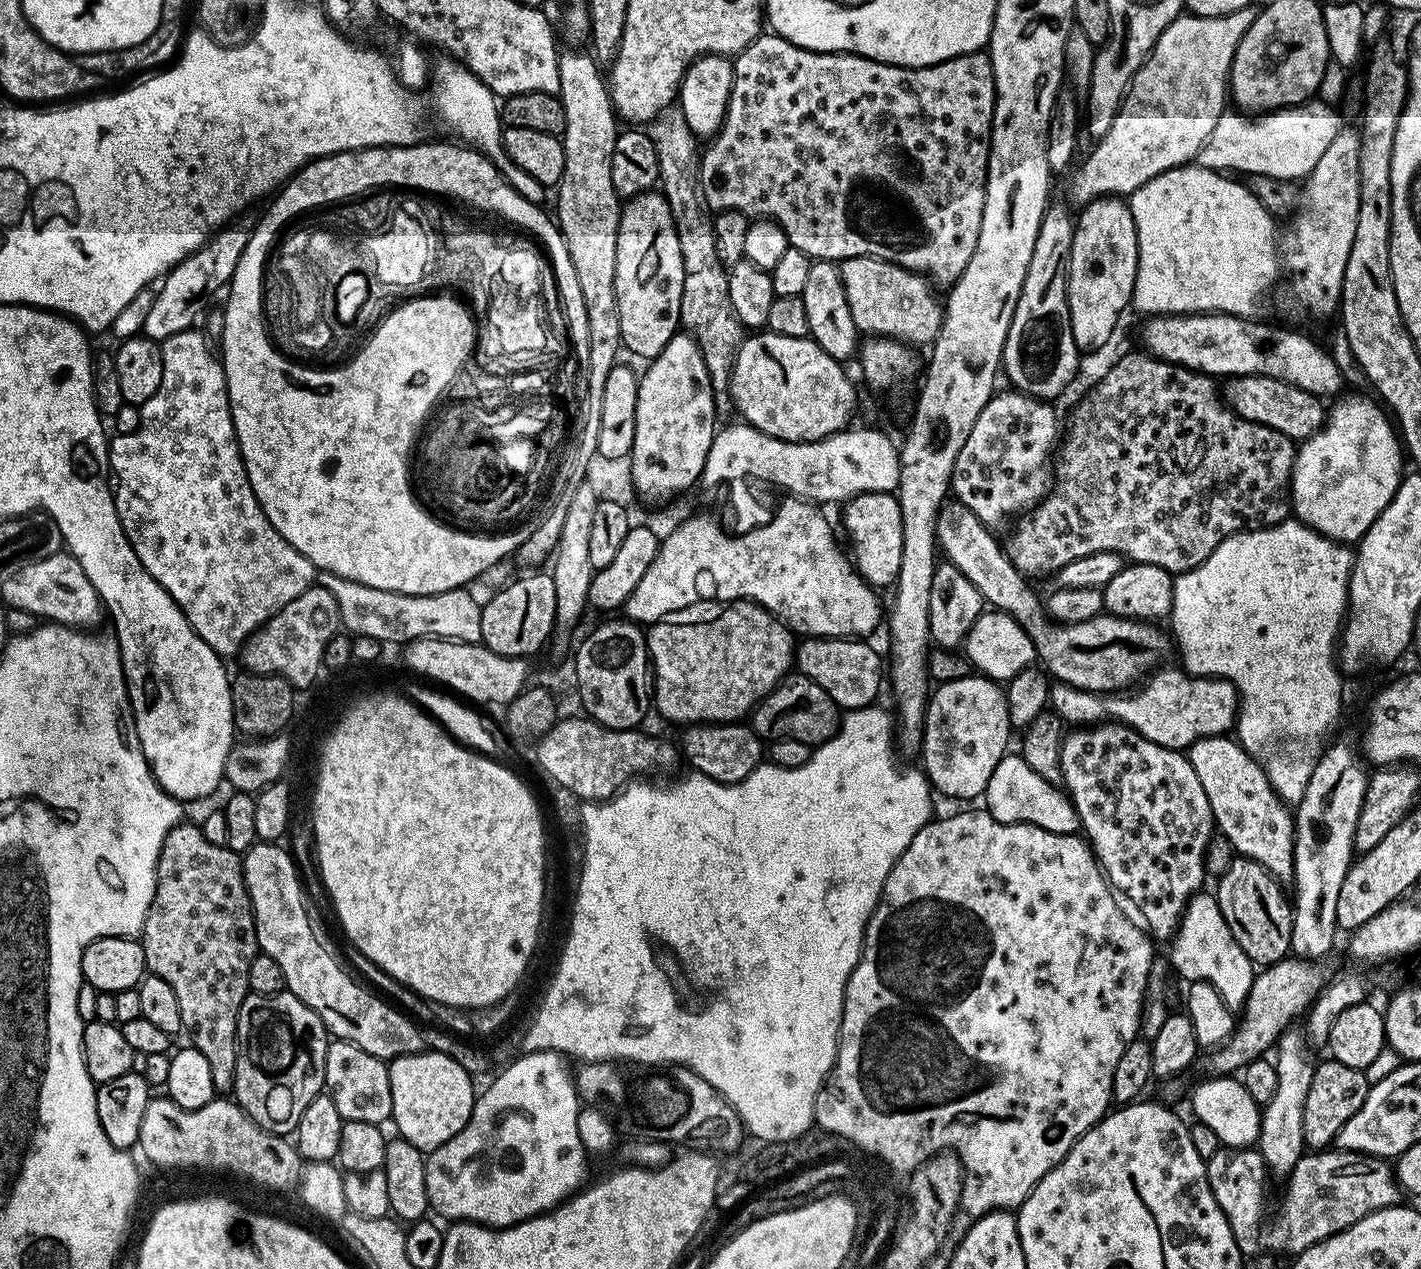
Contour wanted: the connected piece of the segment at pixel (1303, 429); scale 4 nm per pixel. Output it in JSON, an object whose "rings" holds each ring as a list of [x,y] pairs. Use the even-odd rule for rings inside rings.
{"rings":[[[1233,376],[1223,385],[1222,392],[1226,403],[1236,415],[1278,430],[1294,442],[1309,440],[1326,419],[1326,404],[1323,399],[1284,380],[1269,376]]]}

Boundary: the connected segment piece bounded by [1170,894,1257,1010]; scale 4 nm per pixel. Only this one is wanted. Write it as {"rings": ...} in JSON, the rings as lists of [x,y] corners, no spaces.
{"rings":[[[1197,894],[1193,896],[1192,901],[1186,906],[1184,916],[1180,919],[1180,929],[1176,931],[1175,936],[1170,941],[1170,964],[1180,976],[1185,976],[1185,981],[1205,980],[1222,994],[1222,1002],[1233,1010],[1243,1009],[1246,998],[1250,994],[1250,986],[1256,980],[1257,969],[1254,967],[1252,959],[1234,942],[1234,934],[1230,934],[1230,926],[1226,926],[1226,918],[1222,918],[1222,910],[1218,906],[1215,895]]]}

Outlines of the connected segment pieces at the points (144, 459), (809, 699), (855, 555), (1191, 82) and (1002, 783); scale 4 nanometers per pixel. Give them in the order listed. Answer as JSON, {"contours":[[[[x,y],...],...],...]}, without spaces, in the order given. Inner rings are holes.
{"contours":[[[[190,327],[185,332],[170,334],[170,338],[159,341],[162,350],[162,386],[158,386],[158,390],[154,390],[154,398],[139,405],[140,425],[132,433],[116,434],[111,437],[108,446],[108,466],[111,479],[114,481],[116,513],[122,522],[122,530],[126,534],[134,554],[138,554],[142,566],[146,566],[146,570],[150,570],[150,574],[162,585],[166,594],[170,594],[170,598],[174,598],[174,602],[180,607],[186,622],[190,622],[190,626],[198,634],[198,638],[202,638],[202,642],[206,642],[206,646],[213,648],[220,657],[229,658],[228,656],[234,655],[235,652],[237,655],[243,649],[245,641],[259,630],[269,618],[278,614],[278,610],[282,610],[282,606],[294,602],[294,598],[298,598],[298,594],[306,594],[306,590],[313,587],[314,581],[317,579],[318,570],[302,553],[294,550],[294,546],[290,546],[290,542],[286,542],[286,538],[282,538],[282,534],[278,534],[278,530],[274,530],[270,518],[266,518],[252,485],[248,482],[246,466],[240,453],[240,443],[236,437],[236,427],[228,397],[224,365],[221,357],[217,353],[216,356],[212,353],[212,348],[208,345],[207,340],[209,337],[203,331],[201,331],[202,333],[196,331],[195,327]]],[[[798,670],[785,676],[768,695],[762,697],[760,703],[750,713],[751,728],[765,742],[794,738],[794,742],[806,742],[810,746],[824,744],[838,731],[841,723],[842,712],[841,709],[836,707],[834,698],[830,698],[830,694],[826,694],[826,690],[822,690],[822,686],[818,686],[818,682],[806,678]]],[[[867,492],[847,501],[843,508],[844,528],[852,539],[850,556],[855,571],[873,589],[881,590],[887,584],[888,587],[895,585],[902,558],[902,514],[899,499],[887,492]]],[[[1249,4],[1234,14],[1181,14],[1172,20],[1170,26],[1159,36],[1143,66],[1136,71],[1114,118],[1114,124],[1103,138],[1093,145],[1094,150],[1069,182],[1067,199],[1073,205],[1083,206],[1089,204],[1093,198],[1104,198],[1109,194],[1131,194],[1146,182],[1150,182],[1150,178],[1168,169],[1183,167],[1195,159],[1214,130],[1218,118],[1226,110],[1233,56],[1238,42],[1254,24],[1257,14],[1258,10]]],[[[1005,754],[1000,759],[994,774],[990,774],[987,795],[992,796],[992,816],[1003,824],[1033,824],[1054,834],[1076,834],[1081,831],[1080,815],[1071,796],[1057,785],[1046,782],[1042,774],[1034,774],[1019,754]]]]}

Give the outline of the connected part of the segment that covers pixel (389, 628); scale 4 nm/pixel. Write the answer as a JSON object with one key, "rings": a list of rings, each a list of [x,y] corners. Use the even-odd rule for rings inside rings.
{"rings":[[[329,572],[319,573],[318,584],[319,587],[330,590],[330,594],[334,594],[341,625],[353,637],[368,635],[388,646],[404,646],[427,636],[436,636],[440,640],[461,640],[467,644],[475,644],[480,640],[482,606],[474,602],[474,598],[470,598],[465,587],[455,588],[437,596],[411,596],[390,590],[378,590],[374,586],[366,586],[362,582],[347,580]]]}

